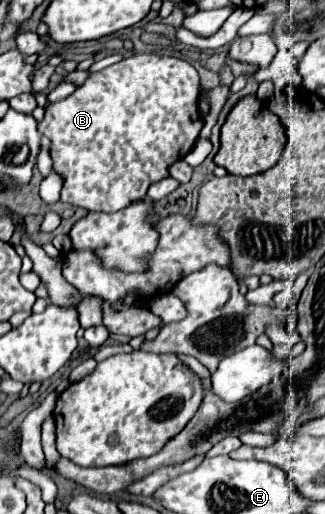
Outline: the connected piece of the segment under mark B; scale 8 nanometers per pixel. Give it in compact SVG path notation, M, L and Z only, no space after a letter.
M140 53L140 55L132 55L132 57L126 57L122 59L120 63L114 63L98 73L92 73L84 85L80 85L72 95L68 95L66 99L54 103L54 105L48 105L46 107L46 115L42 119L42 123L38 125L38 129L50 137L52 141L52 161L54 161L54 171L58 171L62 177L64 177L64 187L62 187L62 193L60 193L60 201L68 201L72 205L78 205L82 209L88 209L88 211L106 211L106 213L112 213L112 211L118 211L126 205L130 205L132 201L138 201L138 199L144 199L146 197L146 191L148 191L148 185L158 181L158 179L164 179L168 175L168 165L172 165L174 161L182 159L194 145L202 125L204 125L204 119L202 119L202 113L198 109L198 97L200 97L200 77L198 77L198 71L184 59L176 59L176 57L166 57L166 55L156 55L156 53Z

